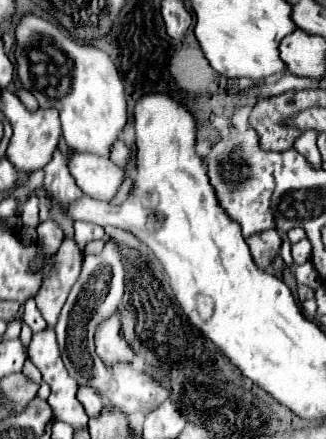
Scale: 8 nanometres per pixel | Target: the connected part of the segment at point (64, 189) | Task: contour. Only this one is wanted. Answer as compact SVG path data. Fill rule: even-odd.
M55 149L51 161L45 165L43 187L47 191L51 191L53 197L57 197L57 203L71 203L71 201L79 199L79 195L83 195L83 191L77 187L73 175L69 173L67 161L69 161L69 155Z

